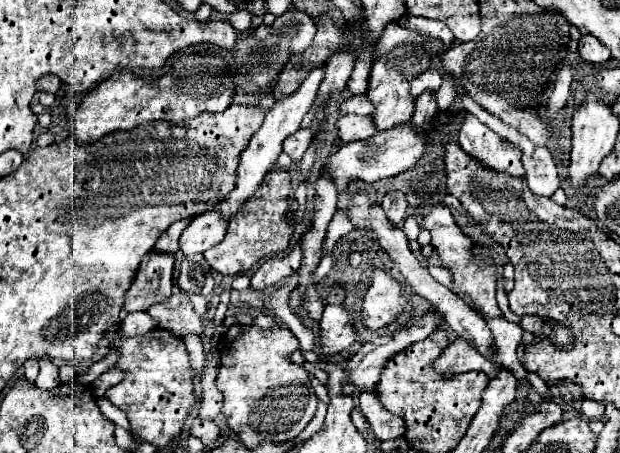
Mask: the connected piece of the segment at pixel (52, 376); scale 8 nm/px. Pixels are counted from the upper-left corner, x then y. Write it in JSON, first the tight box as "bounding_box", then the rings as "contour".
{"bounding_box":[36,360,60,390],"contour":[[[40,360],[40,374],[36,380],[36,386],[42,390],[52,390],[60,384],[58,366],[52,364],[52,360]]]}

